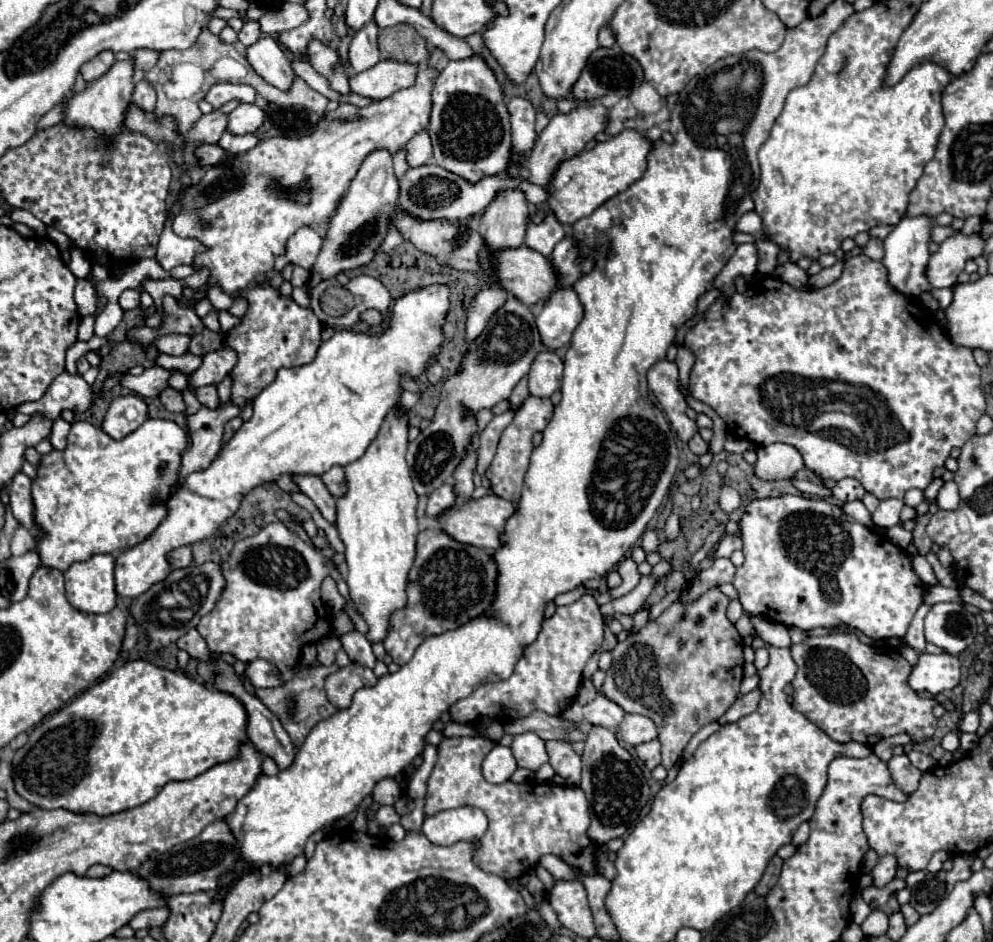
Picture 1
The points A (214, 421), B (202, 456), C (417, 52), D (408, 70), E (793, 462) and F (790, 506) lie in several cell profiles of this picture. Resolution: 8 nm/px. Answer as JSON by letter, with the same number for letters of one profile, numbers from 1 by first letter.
{"A":1,"B":1,"C":2,"D":3,"E":4,"F":5}

